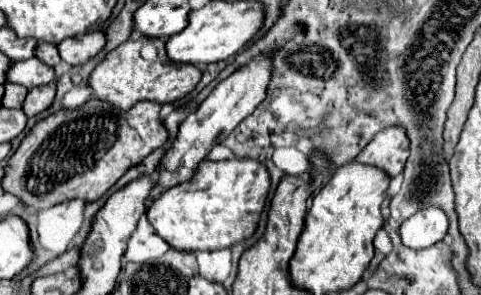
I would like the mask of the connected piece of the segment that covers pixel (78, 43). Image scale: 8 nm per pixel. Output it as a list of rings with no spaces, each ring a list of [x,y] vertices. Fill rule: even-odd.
[[[95,31],[95,33],[69,37],[69,39],[61,41],[57,45],[57,49],[59,49],[59,55],[65,63],[81,65],[81,63],[89,61],[99,49],[103,49],[103,45],[105,45],[103,31]]]

